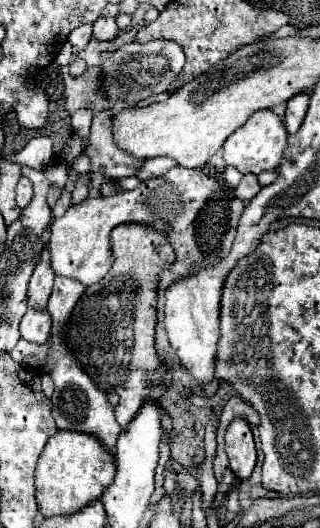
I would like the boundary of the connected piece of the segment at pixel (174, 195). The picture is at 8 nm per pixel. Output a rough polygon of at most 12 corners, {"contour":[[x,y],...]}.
{"contour":[[172,168],[52,222],[50,266],[92,286],[118,224],[186,230],[216,178]]}

